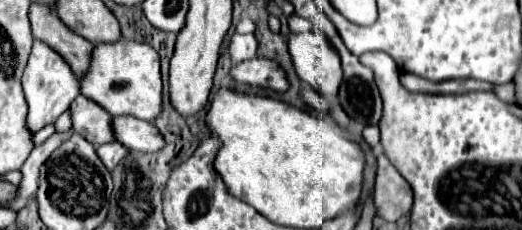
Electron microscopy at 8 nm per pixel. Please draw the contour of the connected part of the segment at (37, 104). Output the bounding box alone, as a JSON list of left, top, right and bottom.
[23,39,81,133]

